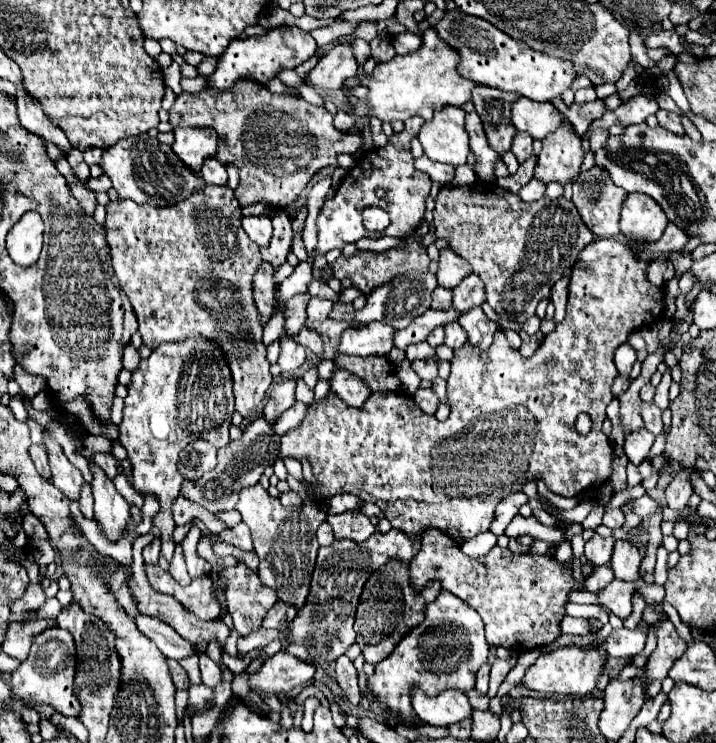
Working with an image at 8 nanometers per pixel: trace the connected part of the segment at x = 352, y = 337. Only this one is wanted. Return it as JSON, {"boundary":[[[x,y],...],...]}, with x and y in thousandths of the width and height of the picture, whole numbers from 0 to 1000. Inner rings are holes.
{"boundary":[[[521,433],[501,444],[482,444],[471,479],[538,479],[549,468],[546,447],[552,444],[535,433]]]}

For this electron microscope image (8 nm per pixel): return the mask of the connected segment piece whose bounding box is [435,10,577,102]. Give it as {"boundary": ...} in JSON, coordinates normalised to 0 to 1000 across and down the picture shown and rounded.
{"boundary":[[[641,13],[622,16],[619,27],[608,35],[608,40],[624,59],[633,59],[633,65],[641,67],[641,100],[677,116],[691,116],[705,124],[725,124],[728,129],[736,129],[742,135],[767,137],[772,132],[781,132],[789,121],[795,121],[806,102],[797,81],[750,70],[730,54],[708,48],[686,30],[647,19]]]}

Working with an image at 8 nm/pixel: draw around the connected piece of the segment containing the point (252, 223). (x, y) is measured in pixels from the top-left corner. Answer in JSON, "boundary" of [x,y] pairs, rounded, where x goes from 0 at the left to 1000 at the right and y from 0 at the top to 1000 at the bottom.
{"boundary":[[[339,291],[337,293],[339,310],[359,331],[373,331],[378,323],[378,293],[376,291]]]}

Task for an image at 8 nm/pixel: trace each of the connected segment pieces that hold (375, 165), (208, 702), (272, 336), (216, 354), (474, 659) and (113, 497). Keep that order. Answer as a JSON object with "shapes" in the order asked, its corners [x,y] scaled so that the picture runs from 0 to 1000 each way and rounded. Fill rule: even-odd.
{"shapes":[[[[588,156],[568,159],[563,178],[549,180],[543,186],[541,197],[524,199],[518,205],[507,205],[504,210],[496,213],[496,223],[476,242],[476,250],[471,253],[465,269],[457,269],[451,275],[451,280],[446,283],[446,291],[443,291],[446,328],[443,328],[443,334],[437,336],[437,342],[429,345],[426,353],[418,353],[412,358],[412,366],[404,374],[398,374],[390,382],[390,401],[392,404],[404,404],[415,396],[429,396],[429,382],[437,377],[434,355],[437,355],[440,345],[457,342],[457,336],[465,336],[465,334],[476,336],[482,328],[499,326],[501,320],[510,320],[510,318],[513,320],[529,320],[529,318],[568,320],[588,301],[595,283],[594,269],[601,260],[603,245],[596,234],[587,231],[577,223],[577,207],[571,202],[571,194],[582,183],[591,164],[594,162]],[[527,253],[538,256],[535,266],[529,266],[524,261]],[[515,277],[529,277],[543,288],[546,301],[535,312],[515,312],[507,304],[507,283]]],[[[267,921],[261,926],[261,934],[264,934],[264,948],[261,948],[258,958],[264,958],[264,961],[284,961],[295,950],[300,950],[300,929],[289,921],[278,921],[278,923]]],[[[392,417],[384,420],[384,425],[378,425],[378,431],[373,433],[370,444],[367,444],[367,458],[370,463],[387,458],[395,452],[395,439],[398,439],[398,423]]],[[[270,452],[267,458],[258,458],[256,463],[228,463],[228,468],[214,471],[214,476],[205,485],[197,485],[194,495],[183,503],[183,517],[177,520],[180,530],[175,536],[172,546],[172,565],[166,571],[166,595],[177,606],[177,619],[183,622],[186,633],[186,657],[194,665],[214,665],[222,678],[225,689],[214,697],[214,708],[225,716],[225,748],[239,756],[244,727],[242,727],[242,692],[239,681],[250,668],[250,654],[256,649],[256,641],[247,635],[247,614],[256,600],[264,595],[284,590],[284,581],[297,584],[300,600],[320,598],[320,573],[323,560],[328,555],[325,549],[325,525],[323,525],[323,501],[317,501],[317,487],[311,485],[311,474],[300,468],[292,458],[284,458],[281,452]]],[[[616,794],[608,810],[594,816],[594,834],[574,845],[546,883],[524,896],[521,910],[513,915],[513,929],[563,974],[580,977],[585,966],[574,950],[574,929],[588,926],[596,937],[610,937],[619,929],[655,931],[663,923],[666,902],[680,891],[680,880],[683,869],[669,826],[635,799]]],[[[124,622],[124,630],[130,638],[127,657],[133,670],[133,700],[155,729],[169,727],[172,721],[166,721],[166,716],[172,716],[172,705],[177,705],[180,678],[161,659],[155,643],[133,622]]]]}

